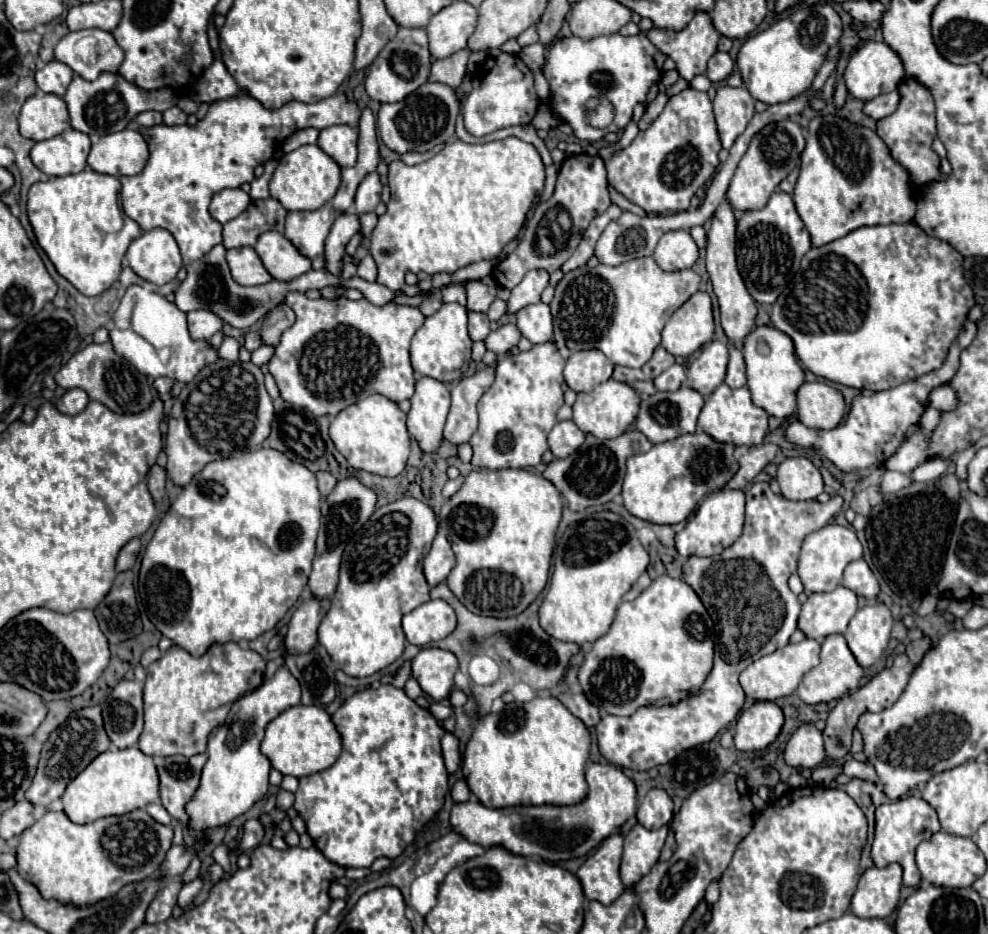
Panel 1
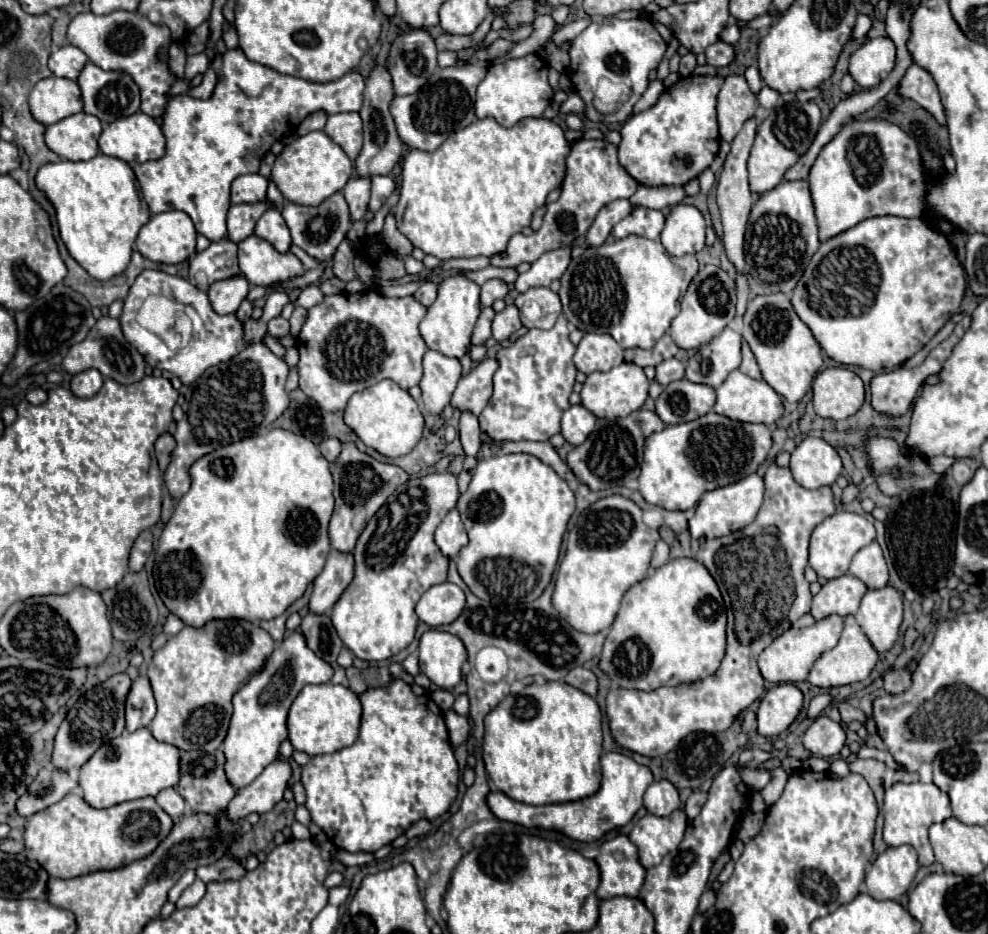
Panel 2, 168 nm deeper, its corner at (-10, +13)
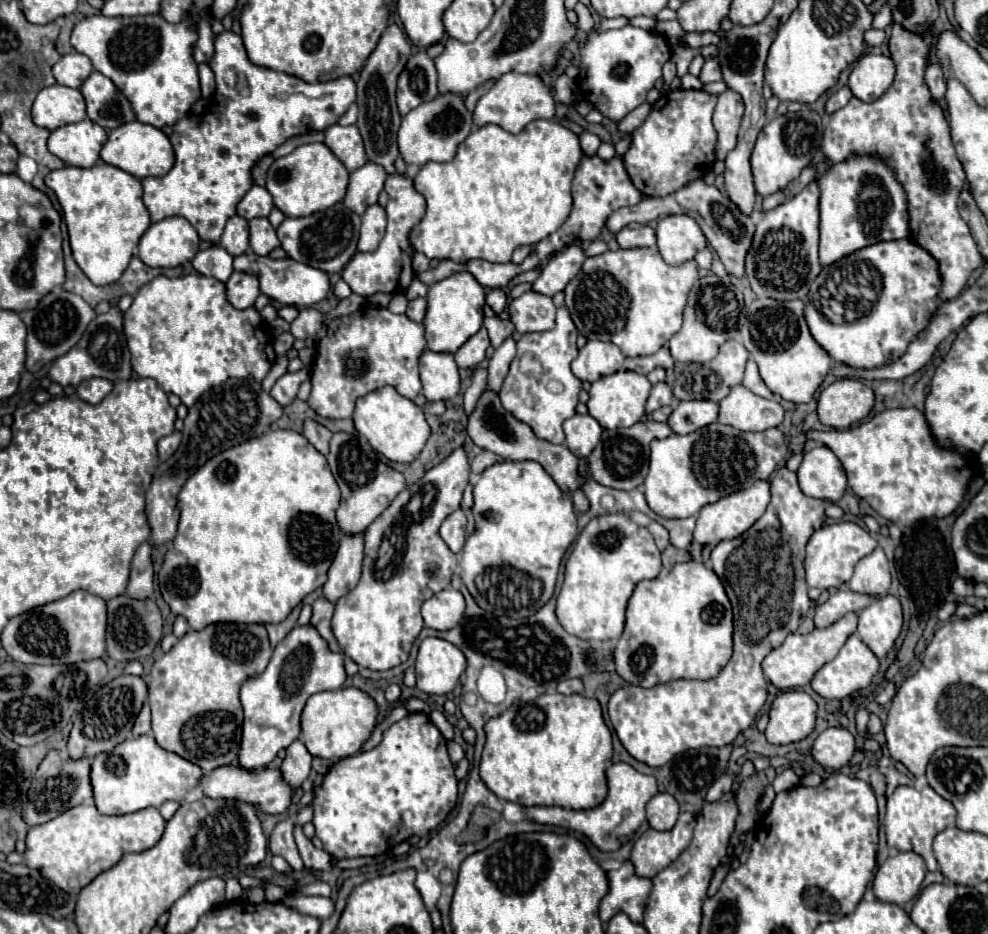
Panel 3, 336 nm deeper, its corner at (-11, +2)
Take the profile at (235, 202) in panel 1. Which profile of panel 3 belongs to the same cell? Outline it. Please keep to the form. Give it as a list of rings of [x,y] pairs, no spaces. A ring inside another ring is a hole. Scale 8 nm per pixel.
[[[252,185],[250,191],[242,197],[242,201],[238,203],[238,215],[242,215],[244,219],[254,219],[254,217],[268,217],[272,211],[274,203],[272,203],[272,195],[258,185]]]

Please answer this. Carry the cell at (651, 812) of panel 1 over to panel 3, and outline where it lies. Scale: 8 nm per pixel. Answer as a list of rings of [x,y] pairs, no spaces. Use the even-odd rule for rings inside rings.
[[[658,793],[648,801],[646,815],[652,829],[668,831],[678,819],[678,801],[670,793]]]

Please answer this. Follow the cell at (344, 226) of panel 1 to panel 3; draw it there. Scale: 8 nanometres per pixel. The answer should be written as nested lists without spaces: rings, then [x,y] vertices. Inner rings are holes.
[[[370,161],[362,165],[358,171],[352,171],[344,205],[354,213],[362,215],[366,207],[376,203],[378,193],[384,189],[386,177],[388,173],[384,171],[384,167],[378,167],[378,163],[370,163]]]

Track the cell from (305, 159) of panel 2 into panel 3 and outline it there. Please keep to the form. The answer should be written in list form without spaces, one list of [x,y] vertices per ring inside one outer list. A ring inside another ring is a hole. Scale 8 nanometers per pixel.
[[[306,143],[292,153],[276,159],[266,173],[266,189],[274,205],[286,217],[306,217],[324,211],[344,199],[348,187],[348,171],[324,143]]]

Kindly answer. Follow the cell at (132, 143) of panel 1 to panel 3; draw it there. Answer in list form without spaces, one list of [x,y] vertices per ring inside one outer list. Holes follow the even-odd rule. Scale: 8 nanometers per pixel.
[[[130,121],[130,123],[124,123],[122,127],[112,129],[106,145],[100,151],[100,157],[108,165],[114,165],[114,167],[122,169],[122,171],[134,175],[136,179],[162,177],[174,165],[174,149],[172,149],[172,143],[170,143],[168,135],[160,129],[156,129],[156,127],[140,123],[140,121]]]

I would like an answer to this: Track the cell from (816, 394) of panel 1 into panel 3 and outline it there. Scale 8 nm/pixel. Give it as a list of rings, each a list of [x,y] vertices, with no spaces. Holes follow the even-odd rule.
[[[838,379],[820,393],[818,417],[822,425],[828,425],[832,429],[848,429],[852,423],[858,423],[864,417],[868,417],[872,407],[874,407],[874,391],[868,385],[864,385],[858,379]]]

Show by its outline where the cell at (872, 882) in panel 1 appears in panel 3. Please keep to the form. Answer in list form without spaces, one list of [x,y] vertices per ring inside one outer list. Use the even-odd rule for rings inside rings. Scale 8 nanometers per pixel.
[[[900,851],[888,857],[874,877],[874,893],[880,901],[904,905],[920,891],[926,875],[924,859],[914,851]]]

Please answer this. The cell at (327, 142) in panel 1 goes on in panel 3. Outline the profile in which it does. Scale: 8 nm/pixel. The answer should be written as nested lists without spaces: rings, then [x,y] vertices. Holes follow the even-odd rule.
[[[332,125],[324,131],[326,147],[342,161],[342,165],[348,171],[356,171],[366,163],[366,153],[364,153],[364,143],[360,137],[360,131],[356,125]]]

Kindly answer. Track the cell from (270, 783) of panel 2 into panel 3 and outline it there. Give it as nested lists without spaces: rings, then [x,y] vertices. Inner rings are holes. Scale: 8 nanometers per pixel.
[[[296,739],[286,751],[288,755],[282,761],[282,775],[290,785],[298,787],[312,771],[312,755],[306,751],[302,739]]]

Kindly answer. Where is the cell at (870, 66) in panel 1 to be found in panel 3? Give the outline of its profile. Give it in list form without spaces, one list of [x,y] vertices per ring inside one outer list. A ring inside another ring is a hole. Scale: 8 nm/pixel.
[[[864,55],[854,65],[848,87],[860,101],[874,101],[888,91],[894,81],[894,61],[886,55]]]

